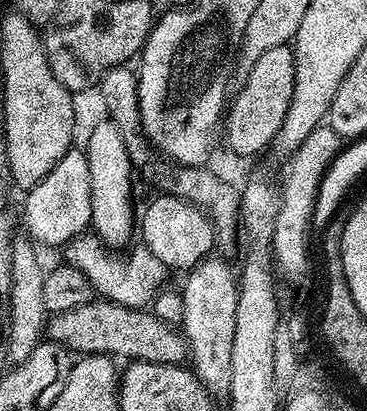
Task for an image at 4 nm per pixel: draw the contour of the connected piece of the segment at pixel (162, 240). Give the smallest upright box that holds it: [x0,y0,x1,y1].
[140,192,215,271]

